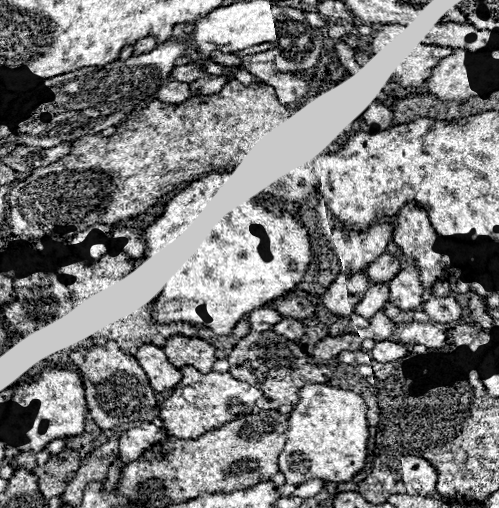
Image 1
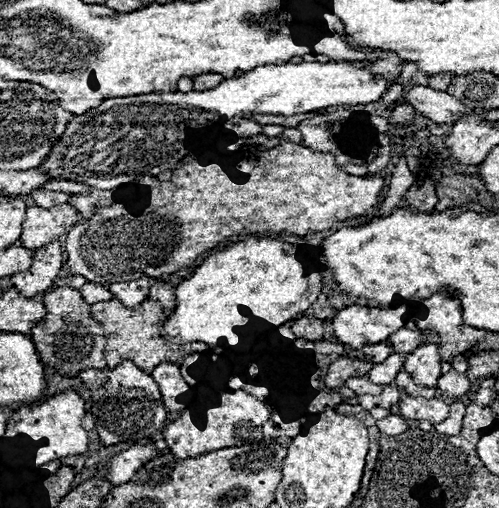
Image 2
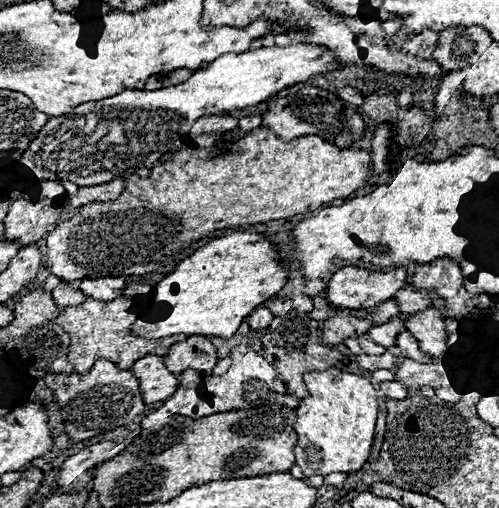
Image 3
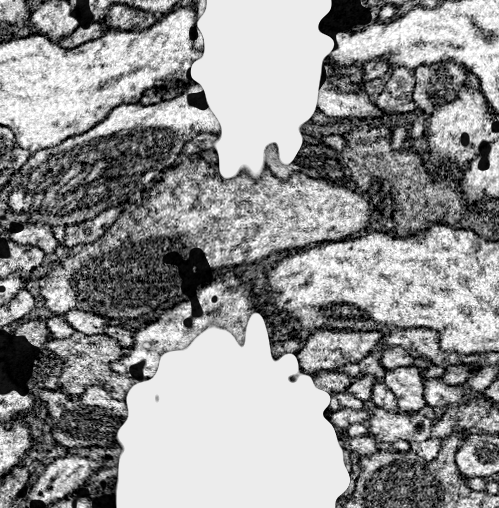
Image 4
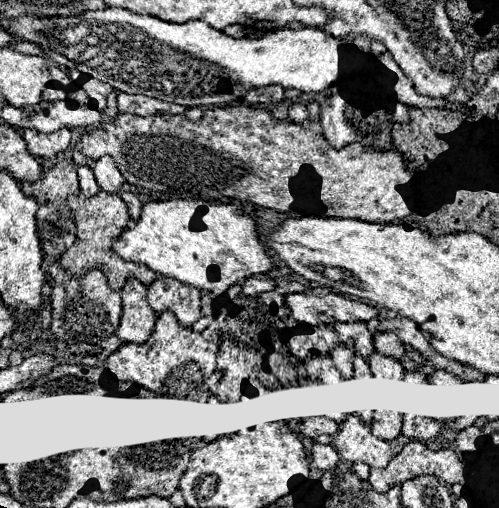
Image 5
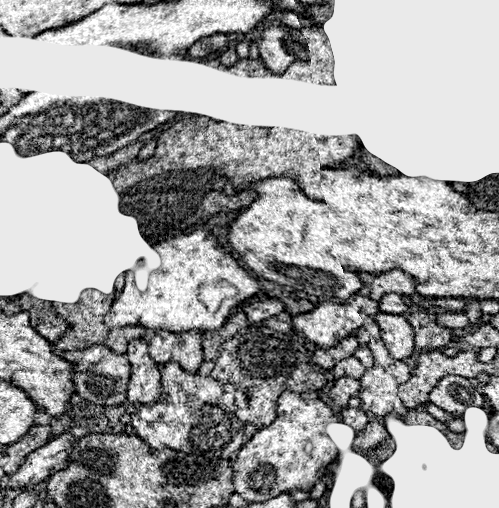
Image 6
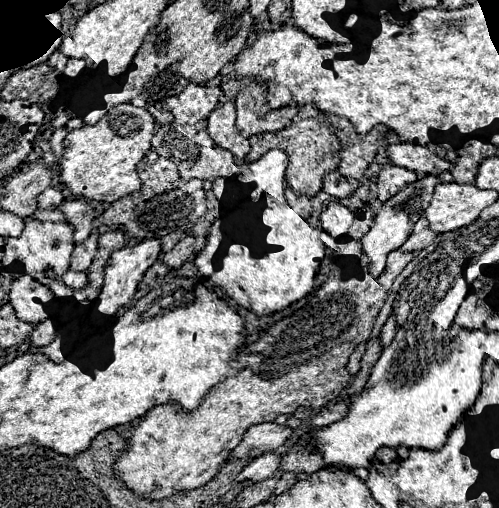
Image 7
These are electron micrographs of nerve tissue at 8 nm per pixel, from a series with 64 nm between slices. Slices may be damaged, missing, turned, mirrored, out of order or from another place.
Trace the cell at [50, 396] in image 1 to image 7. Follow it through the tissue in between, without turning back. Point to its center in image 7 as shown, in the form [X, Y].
[318, 0]

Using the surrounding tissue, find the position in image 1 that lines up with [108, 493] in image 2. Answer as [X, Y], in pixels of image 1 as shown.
[111, 472]

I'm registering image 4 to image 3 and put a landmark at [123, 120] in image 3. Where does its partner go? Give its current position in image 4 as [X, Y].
[116, 145]

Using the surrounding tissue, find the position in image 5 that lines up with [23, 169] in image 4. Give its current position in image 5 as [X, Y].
[96, 18]

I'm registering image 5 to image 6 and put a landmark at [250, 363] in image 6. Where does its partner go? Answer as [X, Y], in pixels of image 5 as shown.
[236, 328]

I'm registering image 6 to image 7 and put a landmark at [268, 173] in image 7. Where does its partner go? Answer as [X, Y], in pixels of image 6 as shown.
[123, 310]

